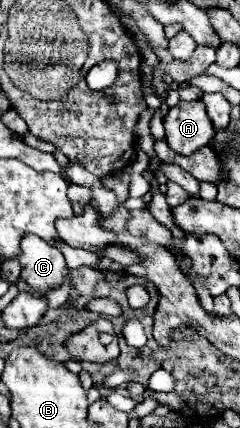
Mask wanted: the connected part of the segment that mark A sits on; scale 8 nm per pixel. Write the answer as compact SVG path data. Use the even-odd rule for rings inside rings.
M180 101L176 107L170 107L164 117L164 129L166 129L168 147L182 155L192 155L196 149L208 145L214 133L214 125L206 115L206 107L202 101Z

